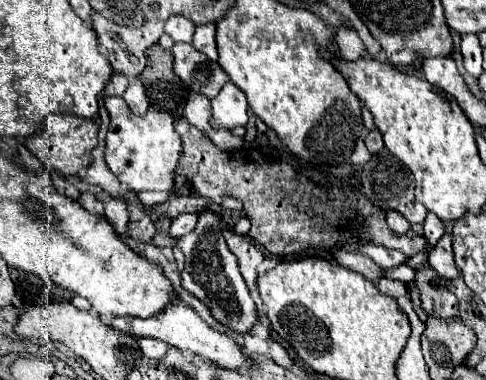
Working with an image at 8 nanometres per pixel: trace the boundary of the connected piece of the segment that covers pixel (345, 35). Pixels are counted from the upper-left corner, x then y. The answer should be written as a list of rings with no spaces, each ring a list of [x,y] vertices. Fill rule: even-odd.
[[[348,25],[336,27],[332,39],[334,39],[334,43],[336,43],[336,47],[338,47],[338,51],[342,53],[344,59],[356,61],[356,59],[360,59],[362,55],[366,55],[366,49],[364,49],[360,37],[358,37],[356,31],[354,31],[352,27],[348,27]]]

